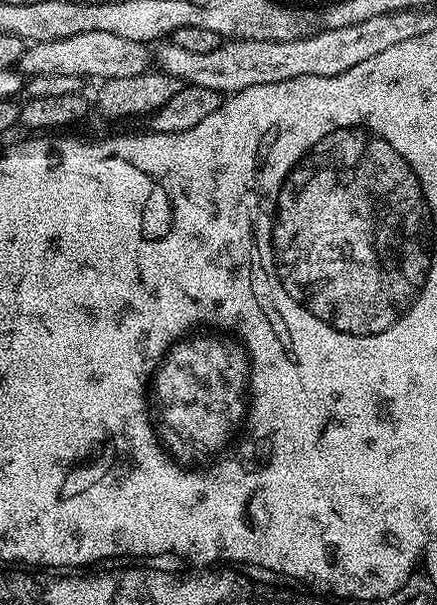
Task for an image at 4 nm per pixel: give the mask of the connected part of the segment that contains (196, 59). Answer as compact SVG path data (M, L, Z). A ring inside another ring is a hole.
M375 16L365 19L363 23L351 24L349 27L319 30L317 34L303 37L301 40L233 40L227 39L220 42L213 51L190 52L170 43L163 43L157 49L157 65L170 77L175 77L183 85L196 85L217 90L220 95L234 95L241 90L253 86L263 86L265 83L284 82L286 79L301 78L305 75L320 75L328 78L329 75L341 74L350 67L371 59L378 52L385 51L384 47L375 51L375 37L371 37L371 27L375 23Z

